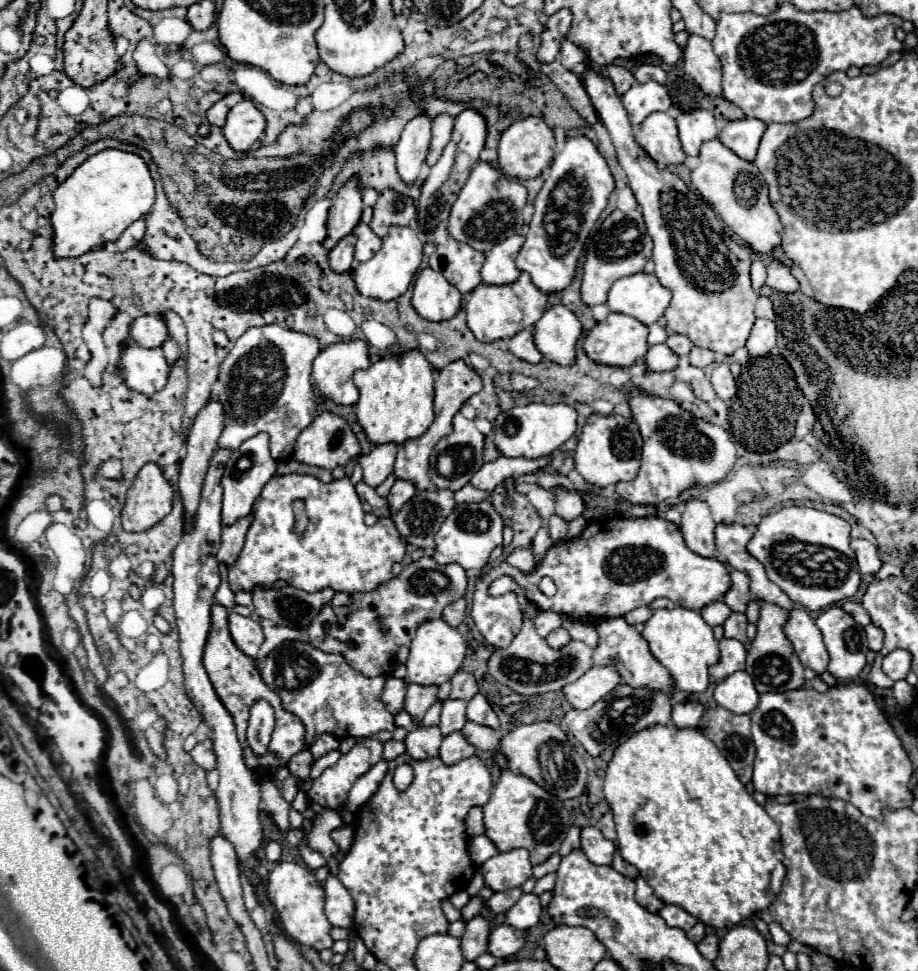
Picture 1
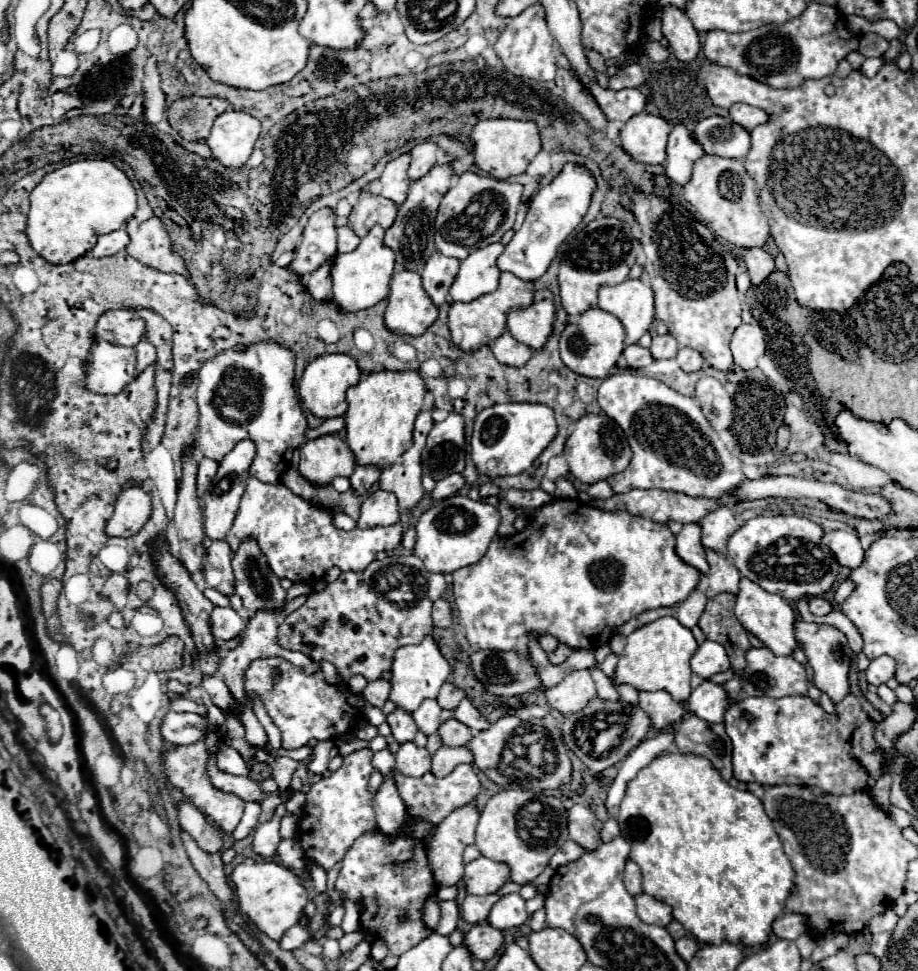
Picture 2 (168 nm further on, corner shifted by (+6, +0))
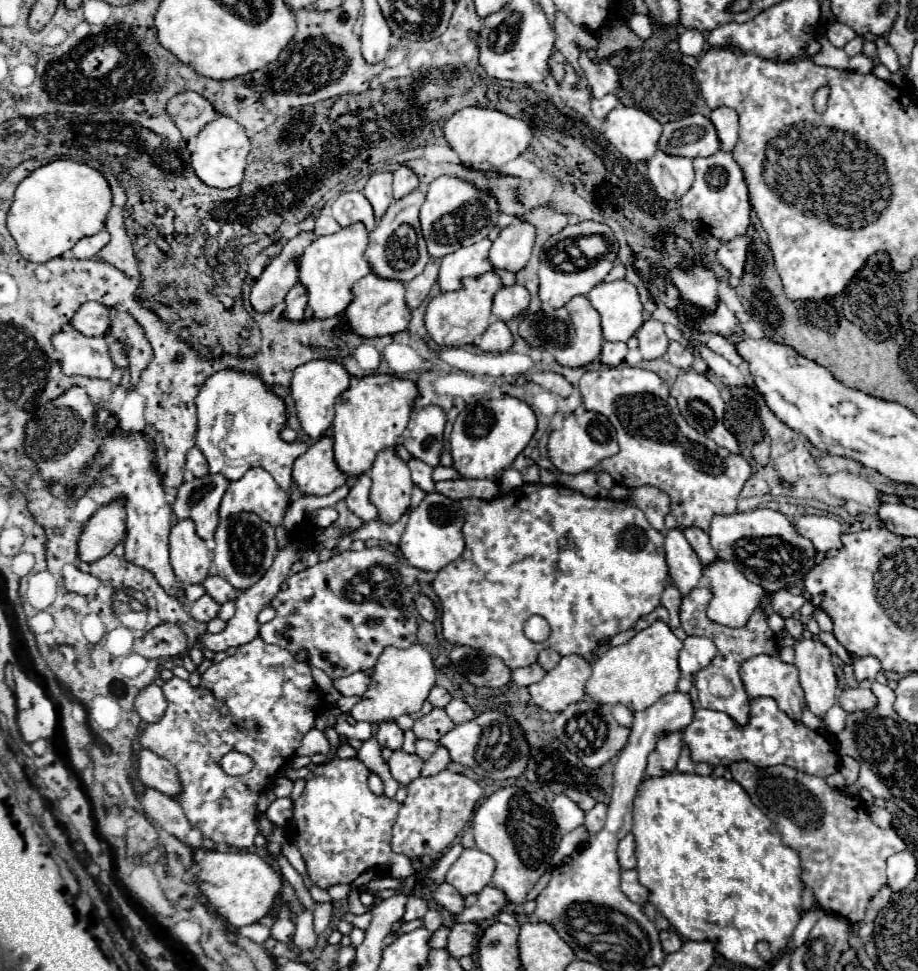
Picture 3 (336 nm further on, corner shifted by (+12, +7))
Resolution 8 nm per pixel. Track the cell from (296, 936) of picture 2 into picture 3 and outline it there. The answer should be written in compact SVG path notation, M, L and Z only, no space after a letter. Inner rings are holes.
M261 923L241 927L239 931L241 931L243 937L247 937L247 939L251 939L251 941L255 941L255 943L265 943L265 941L269 939L269 935L271 935L271 929L265 927L265 925L261 925Z

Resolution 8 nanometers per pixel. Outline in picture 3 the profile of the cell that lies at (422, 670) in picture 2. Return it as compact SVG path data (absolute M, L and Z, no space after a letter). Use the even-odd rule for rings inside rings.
M415 643L407 649L387 647L375 665L369 691L365 693L365 701L357 703L349 711L349 715L355 721L367 721L367 723L373 723L373 721L383 723L383 721L397 719L401 715L409 715L421 709L433 685L435 685L435 665L433 665L431 653L423 645Z

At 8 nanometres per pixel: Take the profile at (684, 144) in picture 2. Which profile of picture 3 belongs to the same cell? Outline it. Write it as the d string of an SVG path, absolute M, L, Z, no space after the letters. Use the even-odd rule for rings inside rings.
M657 149L649 163L649 181L663 199L679 199L693 183L693 163L689 157L671 157Z

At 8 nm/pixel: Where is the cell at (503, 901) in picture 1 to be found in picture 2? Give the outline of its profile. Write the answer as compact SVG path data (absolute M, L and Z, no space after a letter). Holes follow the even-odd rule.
M487 894L487 896L465 896L465 900L461 902L459 910L463 920L467 920L469 924L479 924L485 920L485 916L489 914L489 908L499 900L497 894Z

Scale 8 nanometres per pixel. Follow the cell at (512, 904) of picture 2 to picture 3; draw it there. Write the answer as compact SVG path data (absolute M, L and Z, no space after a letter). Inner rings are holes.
M487 885L477 895L477 903L467 907L463 913L455 915L455 921L475 921L477 923L477 921L483 921L483 919L493 919L507 905L509 905L509 901L507 901L507 897L503 897L503 891Z

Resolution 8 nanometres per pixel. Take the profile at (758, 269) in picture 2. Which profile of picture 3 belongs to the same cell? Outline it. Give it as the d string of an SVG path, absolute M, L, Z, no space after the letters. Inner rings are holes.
M735 237L733 241L723 243L721 249L717 251L717 257L719 257L721 265L725 265L731 271L731 275L735 275L735 277L743 275L749 243L751 241L747 237Z

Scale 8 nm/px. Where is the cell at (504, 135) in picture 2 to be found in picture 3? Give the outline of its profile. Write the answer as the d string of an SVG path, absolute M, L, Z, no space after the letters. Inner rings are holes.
M465 107L457 111L447 123L445 123L445 139L453 147L453 151L459 155L463 163L491 163L493 167L501 167L507 161L519 157L531 143L531 125L527 121L509 117L501 111L493 109L479 109L479 107Z

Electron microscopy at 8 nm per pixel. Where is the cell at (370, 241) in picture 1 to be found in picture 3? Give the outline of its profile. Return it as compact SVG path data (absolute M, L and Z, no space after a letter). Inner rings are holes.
M319 215L315 221L315 233L319 235L331 235L331 233L337 233L339 229L341 225L331 215Z

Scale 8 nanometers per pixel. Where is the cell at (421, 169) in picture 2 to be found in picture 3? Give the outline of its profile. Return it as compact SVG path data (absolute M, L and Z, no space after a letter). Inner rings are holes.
M401 165L401 167L397 167L393 171L393 193L395 193L395 199L401 199L403 195L411 193L413 189L417 189L417 185L419 185L419 179L413 173L411 167Z

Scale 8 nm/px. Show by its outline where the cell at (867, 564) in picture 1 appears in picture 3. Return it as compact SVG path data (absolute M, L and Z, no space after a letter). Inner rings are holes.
M801 515L795 519L797 531L811 539L815 549L821 553L829 553L839 549L841 535L845 533L845 527L833 519L833 517L819 517L819 515Z

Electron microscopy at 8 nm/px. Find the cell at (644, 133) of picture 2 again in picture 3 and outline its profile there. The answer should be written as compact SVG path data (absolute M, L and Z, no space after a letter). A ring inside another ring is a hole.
M617 105L605 119L605 139L609 139L629 161L649 159L659 143L661 123L647 111Z

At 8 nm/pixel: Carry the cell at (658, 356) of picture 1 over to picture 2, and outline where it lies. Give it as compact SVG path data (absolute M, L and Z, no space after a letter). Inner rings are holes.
M631 344L623 350L623 358L627 362L627 368L631 370L639 370L639 368L645 368L653 362L653 356L647 348L641 348L639 344Z

